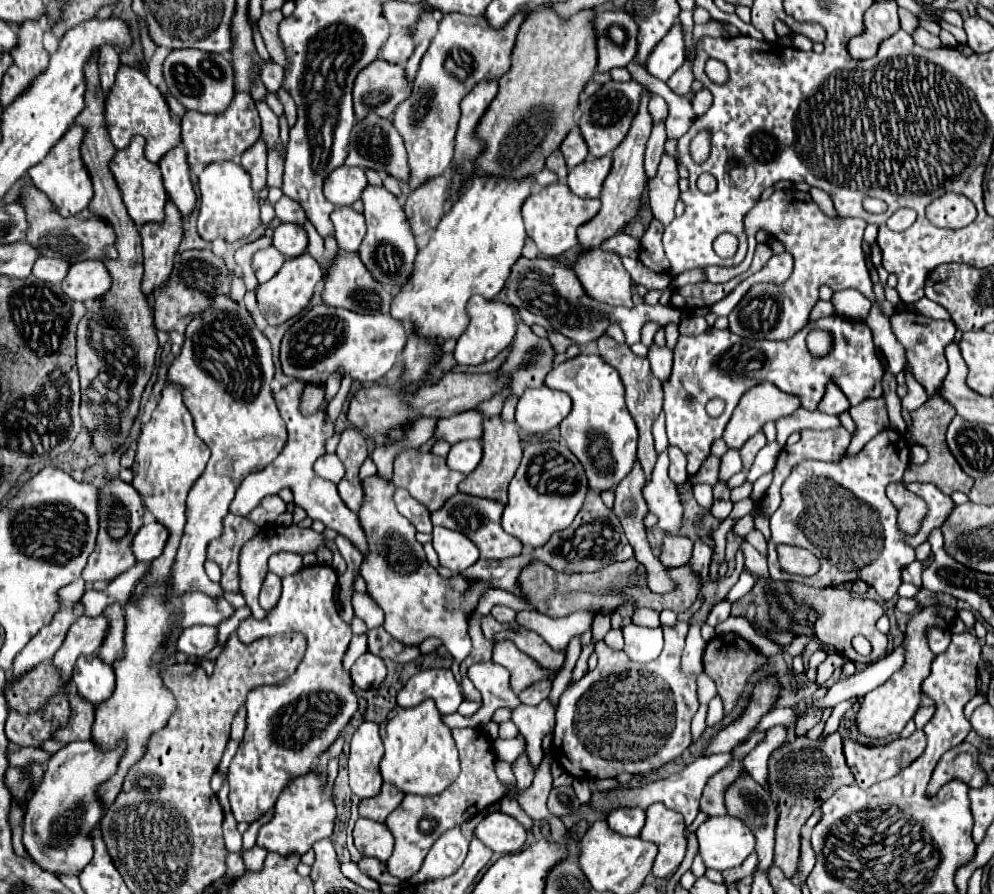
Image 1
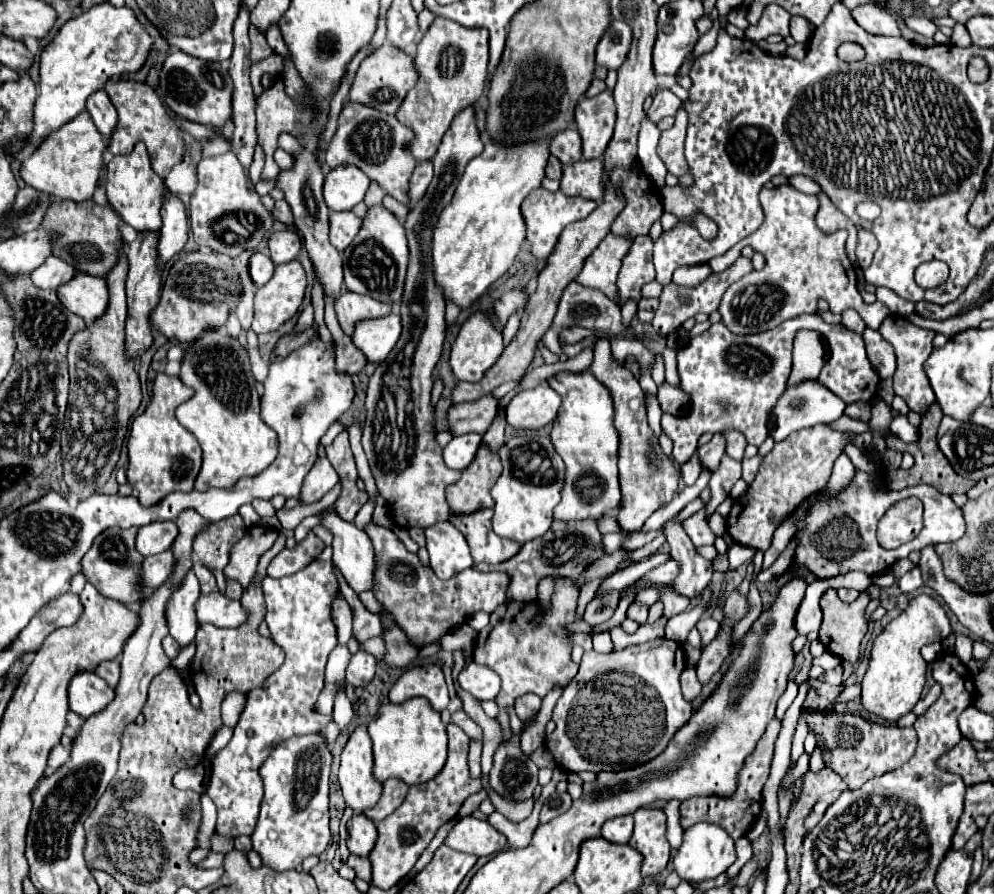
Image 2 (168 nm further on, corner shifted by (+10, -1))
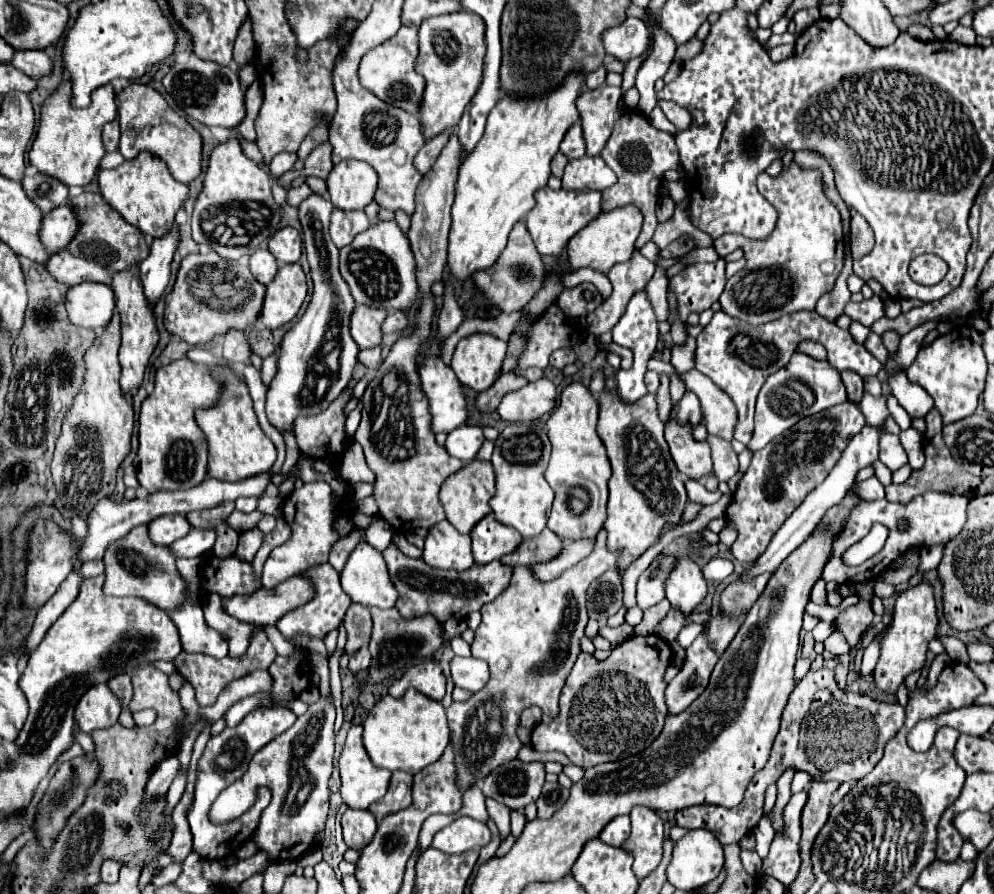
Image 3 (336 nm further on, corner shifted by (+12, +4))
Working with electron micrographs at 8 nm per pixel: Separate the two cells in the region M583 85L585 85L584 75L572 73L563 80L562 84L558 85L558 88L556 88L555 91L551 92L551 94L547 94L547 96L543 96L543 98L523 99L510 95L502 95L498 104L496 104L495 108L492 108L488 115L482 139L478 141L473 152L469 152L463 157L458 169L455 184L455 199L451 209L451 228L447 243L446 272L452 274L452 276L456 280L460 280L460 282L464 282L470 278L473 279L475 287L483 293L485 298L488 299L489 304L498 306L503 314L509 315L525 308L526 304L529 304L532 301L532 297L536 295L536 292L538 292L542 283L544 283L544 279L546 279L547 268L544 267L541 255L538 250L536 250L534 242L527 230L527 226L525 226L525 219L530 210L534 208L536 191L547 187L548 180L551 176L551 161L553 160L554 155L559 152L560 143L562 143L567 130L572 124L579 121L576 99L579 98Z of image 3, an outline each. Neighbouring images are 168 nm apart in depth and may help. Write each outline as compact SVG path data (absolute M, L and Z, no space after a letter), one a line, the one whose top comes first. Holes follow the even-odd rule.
M572 73L563 80L562 84L558 85L555 91L543 98L535 99L523 99L510 95L502 95L495 108L492 108L488 115L487 122L485 124L484 135L482 139L478 141L478 144L474 147L473 152L469 152L463 157L460 167L458 169L457 180L455 184L455 199L451 209L451 228L449 231L448 243L447 243L447 269L446 272L452 274L456 280L464 282L468 279L473 279L474 273L486 270L494 265L495 261L498 261L498 257L502 255L503 249L506 249L507 242L509 240L509 234L512 229L515 228L517 222L525 221L526 216L535 205L535 193L537 190L541 190L547 187L548 180L551 176L551 161L554 155L559 152L560 143L567 132L567 130L579 121L579 112L576 108L576 99L581 94L582 86L585 85L585 77L582 74Z
M525 221L517 222L509 234L506 249L498 257L494 265L473 275L475 287L488 299L489 304L496 305L503 314L521 311L532 301L532 297L544 283L547 268L544 267L541 255L536 250L534 242L525 226Z

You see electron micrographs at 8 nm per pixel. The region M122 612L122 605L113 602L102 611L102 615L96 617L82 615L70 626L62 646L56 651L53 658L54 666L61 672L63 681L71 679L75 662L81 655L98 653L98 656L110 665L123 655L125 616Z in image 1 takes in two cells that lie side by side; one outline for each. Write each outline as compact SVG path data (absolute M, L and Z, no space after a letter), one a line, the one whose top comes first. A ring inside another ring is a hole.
M113 602L102 611L101 615L106 618L108 628L99 646L98 656L110 665L123 655L125 616L122 612L122 605Z
M82 615L69 630L62 646L56 651L53 663L61 672L63 681L69 681L77 658L81 655L98 653L108 624L104 616Z

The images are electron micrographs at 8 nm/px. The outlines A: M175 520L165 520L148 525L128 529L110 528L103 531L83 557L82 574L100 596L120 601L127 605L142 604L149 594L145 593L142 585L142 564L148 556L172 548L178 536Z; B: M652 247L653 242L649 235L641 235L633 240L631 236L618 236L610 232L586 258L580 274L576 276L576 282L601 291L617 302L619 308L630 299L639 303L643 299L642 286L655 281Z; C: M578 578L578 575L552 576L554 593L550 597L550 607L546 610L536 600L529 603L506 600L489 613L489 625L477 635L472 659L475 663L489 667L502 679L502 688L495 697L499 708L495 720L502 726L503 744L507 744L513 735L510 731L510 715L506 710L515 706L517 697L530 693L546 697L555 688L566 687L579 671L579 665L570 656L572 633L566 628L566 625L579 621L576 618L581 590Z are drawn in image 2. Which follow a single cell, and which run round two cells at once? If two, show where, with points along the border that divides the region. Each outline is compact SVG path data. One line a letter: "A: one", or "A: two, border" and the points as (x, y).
A: two, border (139, 528), (135, 537), (135, 548), (145, 557)
B: two, border (633, 240), (616, 273), (617, 301)
C: one

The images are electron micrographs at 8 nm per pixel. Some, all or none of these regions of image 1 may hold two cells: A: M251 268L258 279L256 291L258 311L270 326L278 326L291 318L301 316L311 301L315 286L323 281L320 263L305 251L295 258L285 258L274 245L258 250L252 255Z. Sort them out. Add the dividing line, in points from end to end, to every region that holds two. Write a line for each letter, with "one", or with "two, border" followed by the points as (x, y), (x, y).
A: two, border (287, 258), (272, 277), (259, 284)

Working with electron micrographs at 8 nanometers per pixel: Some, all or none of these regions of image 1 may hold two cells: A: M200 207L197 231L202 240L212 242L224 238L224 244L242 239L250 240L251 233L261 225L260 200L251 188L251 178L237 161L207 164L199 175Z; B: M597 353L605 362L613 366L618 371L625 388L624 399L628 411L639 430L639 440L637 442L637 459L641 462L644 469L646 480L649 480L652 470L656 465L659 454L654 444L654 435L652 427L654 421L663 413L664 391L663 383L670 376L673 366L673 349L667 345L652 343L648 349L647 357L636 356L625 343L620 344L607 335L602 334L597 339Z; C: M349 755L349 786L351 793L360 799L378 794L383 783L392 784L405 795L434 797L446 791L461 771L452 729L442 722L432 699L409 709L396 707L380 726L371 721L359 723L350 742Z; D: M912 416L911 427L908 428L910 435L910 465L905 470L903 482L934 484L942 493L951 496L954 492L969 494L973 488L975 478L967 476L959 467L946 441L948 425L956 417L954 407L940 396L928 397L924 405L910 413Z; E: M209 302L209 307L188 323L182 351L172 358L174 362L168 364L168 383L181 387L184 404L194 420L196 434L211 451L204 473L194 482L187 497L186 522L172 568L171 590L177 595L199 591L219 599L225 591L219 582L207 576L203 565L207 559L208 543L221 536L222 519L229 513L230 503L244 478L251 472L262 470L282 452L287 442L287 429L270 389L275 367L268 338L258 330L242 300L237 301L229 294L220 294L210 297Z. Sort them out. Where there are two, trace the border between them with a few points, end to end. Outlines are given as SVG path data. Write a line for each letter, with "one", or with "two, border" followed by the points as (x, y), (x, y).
A: one
B: two, border (647, 356), (652, 373), (662, 383)
C: two, border (380, 726), (378, 732), (384, 750), (383, 756), (379, 760), (378, 769), (383, 782)
D: two, border (912, 444), (921, 445), (926, 451), (926, 458), (920, 464), (910, 464)
E: one

